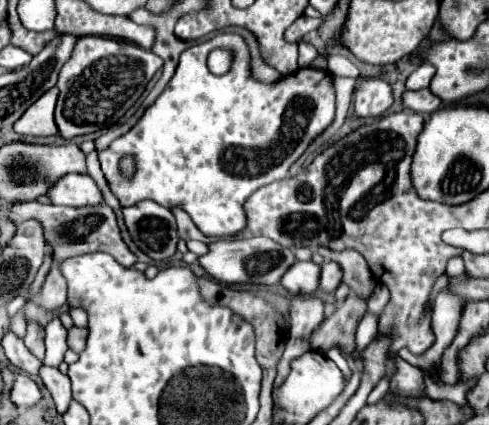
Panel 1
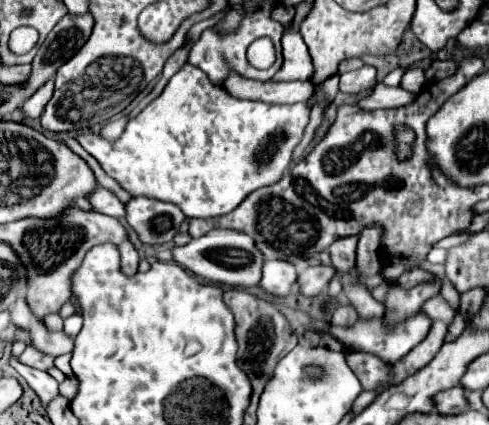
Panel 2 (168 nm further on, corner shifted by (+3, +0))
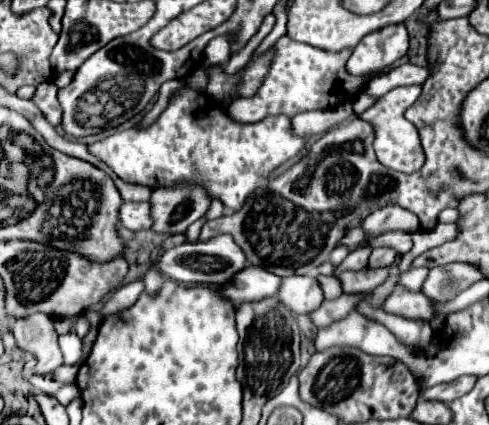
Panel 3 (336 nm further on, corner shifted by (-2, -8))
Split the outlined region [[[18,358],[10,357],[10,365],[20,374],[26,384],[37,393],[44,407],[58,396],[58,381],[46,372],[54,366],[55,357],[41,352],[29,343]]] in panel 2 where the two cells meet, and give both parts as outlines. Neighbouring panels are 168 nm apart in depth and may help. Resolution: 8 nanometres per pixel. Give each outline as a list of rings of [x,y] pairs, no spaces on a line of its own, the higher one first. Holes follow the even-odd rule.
[[[29,343],[24,352],[19,356],[19,361],[27,366],[38,368],[39,370],[46,371],[54,366],[55,357],[41,352],[41,349]]]
[[[10,357],[10,365],[20,374],[22,379],[26,381],[26,384],[37,393],[44,407],[46,407],[46,404],[48,404],[53,397],[58,396],[58,381],[46,371],[22,364],[19,359],[15,357]]]

